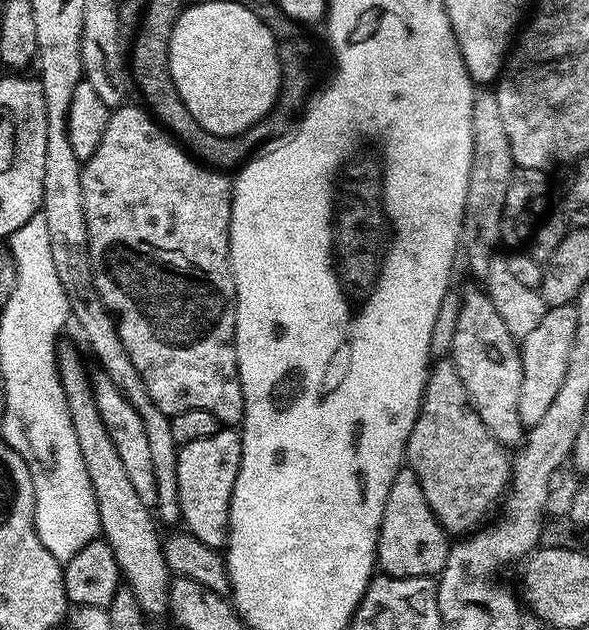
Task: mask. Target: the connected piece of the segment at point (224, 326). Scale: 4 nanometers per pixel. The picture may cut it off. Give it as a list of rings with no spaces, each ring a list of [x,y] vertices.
[[[123,104],[111,109],[108,128],[104,128],[104,136],[100,136],[100,148],[96,148],[90,159],[82,163],[84,220],[88,228],[88,248],[96,292],[117,322],[120,340],[128,356],[132,356],[136,372],[144,376],[144,384],[148,384],[148,396],[152,396],[160,412],[173,416],[180,412],[188,412],[188,408],[204,408],[204,412],[212,412],[212,416],[216,416],[220,424],[234,428],[244,418],[244,392],[240,384],[234,347],[236,288],[234,273],[230,271],[230,217],[234,199],[232,182],[223,171],[213,169],[191,157],[141,105],[138,105],[139,107],[130,105]]]

